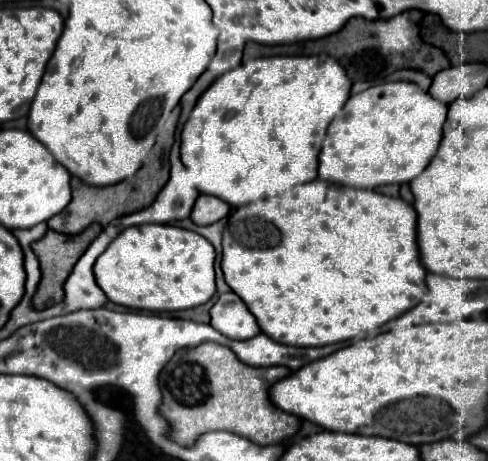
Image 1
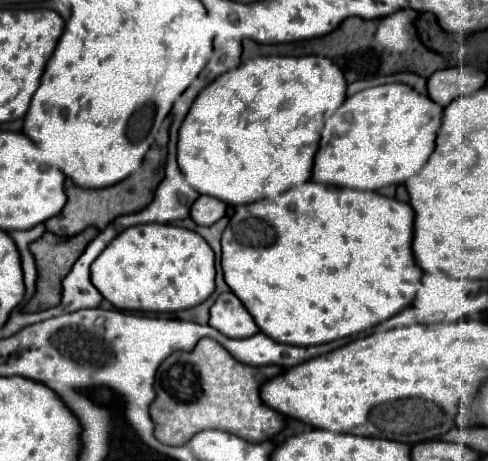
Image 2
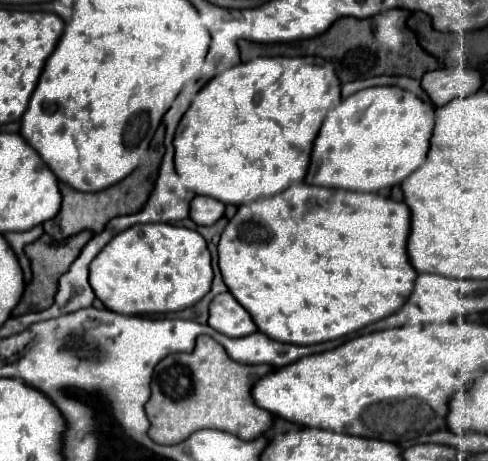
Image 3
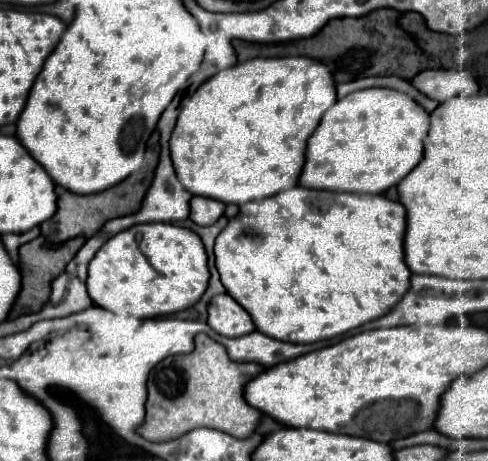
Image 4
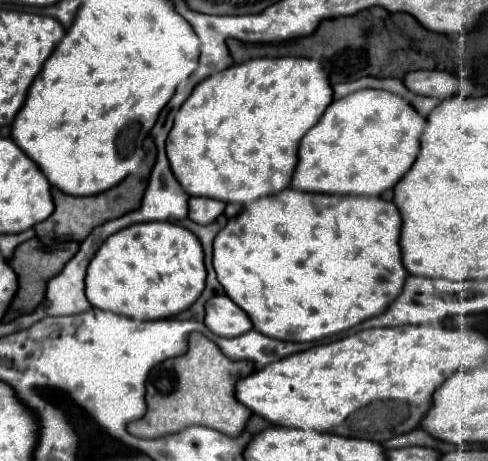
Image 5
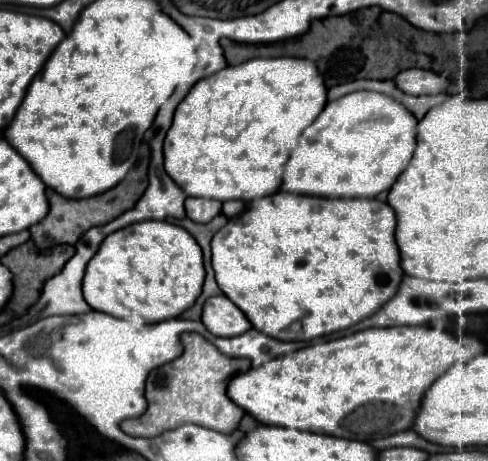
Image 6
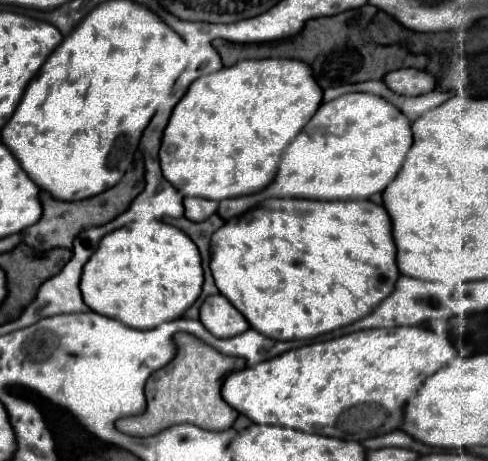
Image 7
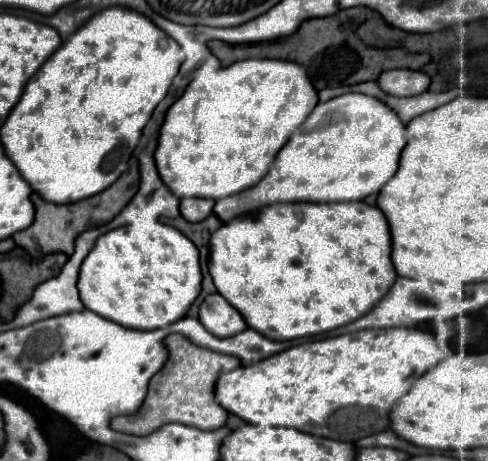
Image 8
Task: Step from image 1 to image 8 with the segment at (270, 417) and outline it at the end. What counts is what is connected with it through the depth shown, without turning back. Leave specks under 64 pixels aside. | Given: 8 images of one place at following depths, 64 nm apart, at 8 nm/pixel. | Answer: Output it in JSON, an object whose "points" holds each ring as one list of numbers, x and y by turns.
{"points":[[170,334,164,340,170,358,164,364,164,368,150,378,148,384,148,396,142,404,142,408,136,414,130,416,118,416,110,422,110,426,118,432,134,434,134,436,146,436,154,430,162,428,168,422,180,422,188,426,198,426,200,430,218,430,226,426,228,410,224,410,214,400,214,388,216,380,222,374,224,368,238,368,240,360,234,356,226,356,202,346,192,344,182,334]]}

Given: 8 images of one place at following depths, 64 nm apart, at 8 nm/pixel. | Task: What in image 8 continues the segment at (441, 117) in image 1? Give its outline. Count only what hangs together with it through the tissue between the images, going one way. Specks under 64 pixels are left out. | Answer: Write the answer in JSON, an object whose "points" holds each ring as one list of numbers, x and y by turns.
{"points":[[342,94,328,102,320,102,306,122,292,134,288,144,278,152,268,178,260,184,228,198,220,198,214,206,216,216,222,222,238,218,250,210,256,210,274,202,344,202,360,200,380,192,380,188,396,174,400,154,406,146,406,124,384,102,366,94]]}

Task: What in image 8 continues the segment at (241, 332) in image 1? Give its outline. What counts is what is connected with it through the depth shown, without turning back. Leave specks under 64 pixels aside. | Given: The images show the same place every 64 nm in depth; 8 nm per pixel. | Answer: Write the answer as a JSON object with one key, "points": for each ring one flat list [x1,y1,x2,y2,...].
{"points":[[220,294,206,296,200,306,200,322,204,324,204,328,208,328,208,332,220,338,234,336,248,328,236,308,232,308]]}

